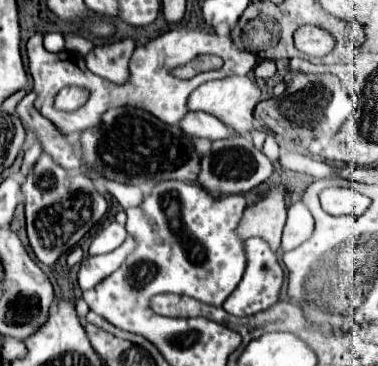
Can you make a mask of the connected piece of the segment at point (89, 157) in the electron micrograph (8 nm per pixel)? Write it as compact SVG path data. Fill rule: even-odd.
M111 108L103 114L99 126L89 128L81 136L83 160L89 168L97 170L109 180L133 184L133 180L185 180L195 182L197 172L201 172L201 158L197 154L191 138L175 124L165 126L165 122L153 118L141 108Z

